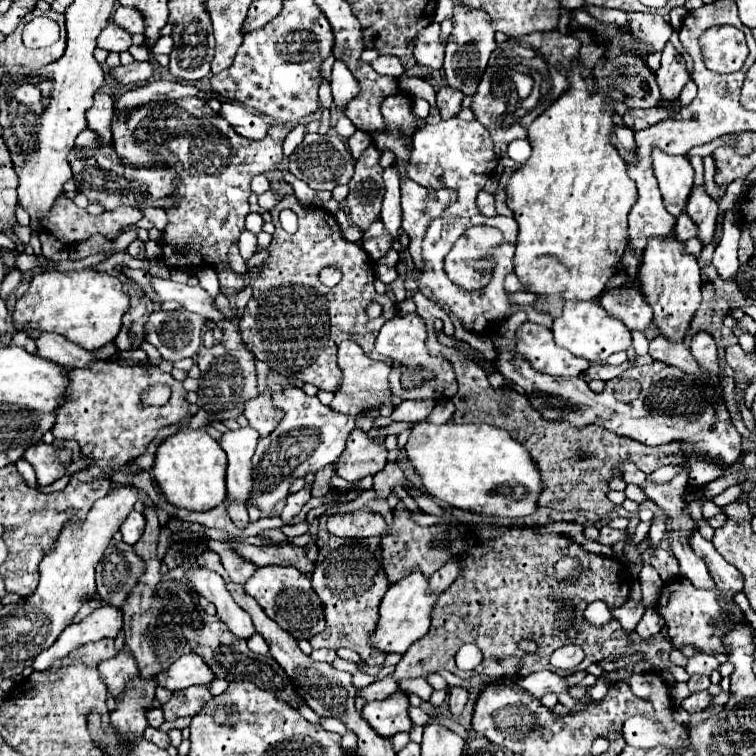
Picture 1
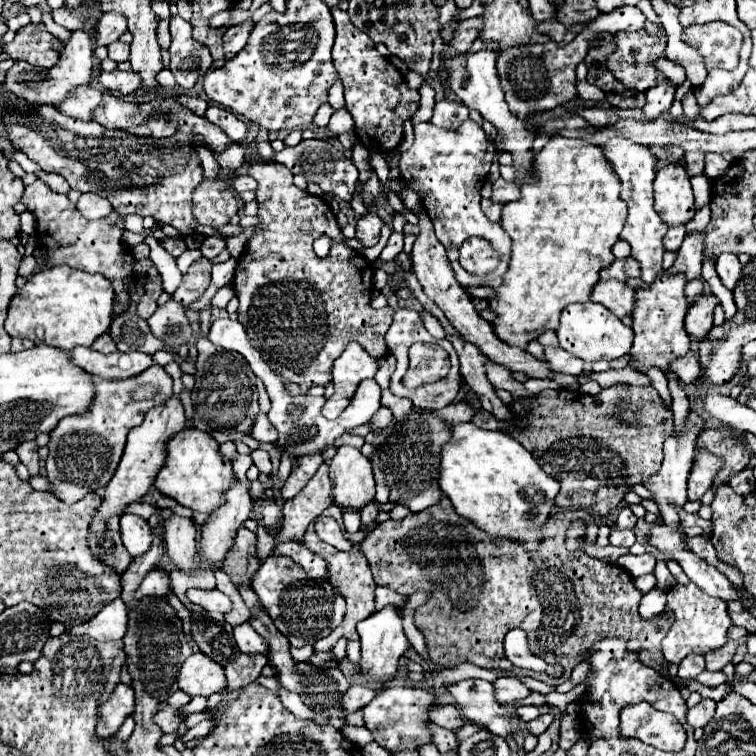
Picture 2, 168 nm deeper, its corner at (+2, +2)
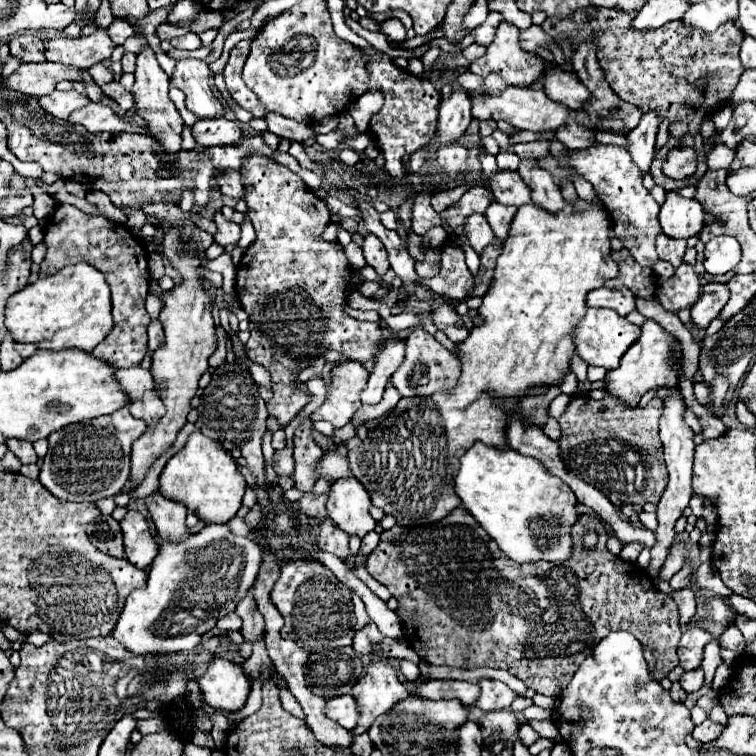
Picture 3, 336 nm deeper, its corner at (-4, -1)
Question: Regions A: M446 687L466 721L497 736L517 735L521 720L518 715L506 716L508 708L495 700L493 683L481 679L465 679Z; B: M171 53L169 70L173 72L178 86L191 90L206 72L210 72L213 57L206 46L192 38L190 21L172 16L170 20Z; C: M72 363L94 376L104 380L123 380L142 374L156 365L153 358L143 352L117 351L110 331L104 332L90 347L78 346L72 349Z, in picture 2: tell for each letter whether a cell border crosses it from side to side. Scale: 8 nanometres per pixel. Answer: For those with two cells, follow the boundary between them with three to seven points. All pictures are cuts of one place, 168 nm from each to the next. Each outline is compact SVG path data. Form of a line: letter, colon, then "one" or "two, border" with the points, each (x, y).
A: one
B: one
C: two, border (89, 347), (104, 354), (116, 351)

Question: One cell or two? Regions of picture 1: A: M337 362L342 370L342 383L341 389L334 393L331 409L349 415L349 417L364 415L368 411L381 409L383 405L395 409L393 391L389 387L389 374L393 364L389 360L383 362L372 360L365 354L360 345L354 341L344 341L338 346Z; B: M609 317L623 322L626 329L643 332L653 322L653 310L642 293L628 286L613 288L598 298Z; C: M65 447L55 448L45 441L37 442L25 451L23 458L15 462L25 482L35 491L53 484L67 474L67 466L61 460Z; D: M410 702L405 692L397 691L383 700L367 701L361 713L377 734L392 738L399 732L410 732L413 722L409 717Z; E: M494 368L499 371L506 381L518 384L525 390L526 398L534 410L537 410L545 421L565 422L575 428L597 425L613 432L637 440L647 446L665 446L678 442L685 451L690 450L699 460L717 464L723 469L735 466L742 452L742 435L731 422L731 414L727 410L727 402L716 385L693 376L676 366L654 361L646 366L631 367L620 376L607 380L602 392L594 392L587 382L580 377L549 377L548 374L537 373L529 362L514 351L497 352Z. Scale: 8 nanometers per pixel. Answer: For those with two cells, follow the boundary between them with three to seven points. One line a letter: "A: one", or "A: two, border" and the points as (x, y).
A: one
B: one
C: two, border (24, 457), (34, 470), (39, 487)
D: one
E: one

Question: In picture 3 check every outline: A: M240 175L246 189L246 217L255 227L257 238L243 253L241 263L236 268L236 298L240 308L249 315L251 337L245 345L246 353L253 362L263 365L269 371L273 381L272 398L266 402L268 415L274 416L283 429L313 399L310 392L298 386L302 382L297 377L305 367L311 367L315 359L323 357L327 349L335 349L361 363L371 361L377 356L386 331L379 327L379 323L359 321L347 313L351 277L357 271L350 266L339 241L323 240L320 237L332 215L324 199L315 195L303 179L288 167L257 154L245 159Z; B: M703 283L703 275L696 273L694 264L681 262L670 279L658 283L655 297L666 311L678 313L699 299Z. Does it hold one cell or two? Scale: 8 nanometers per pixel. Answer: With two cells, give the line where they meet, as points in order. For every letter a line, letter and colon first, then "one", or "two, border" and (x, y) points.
A: one
B: one

